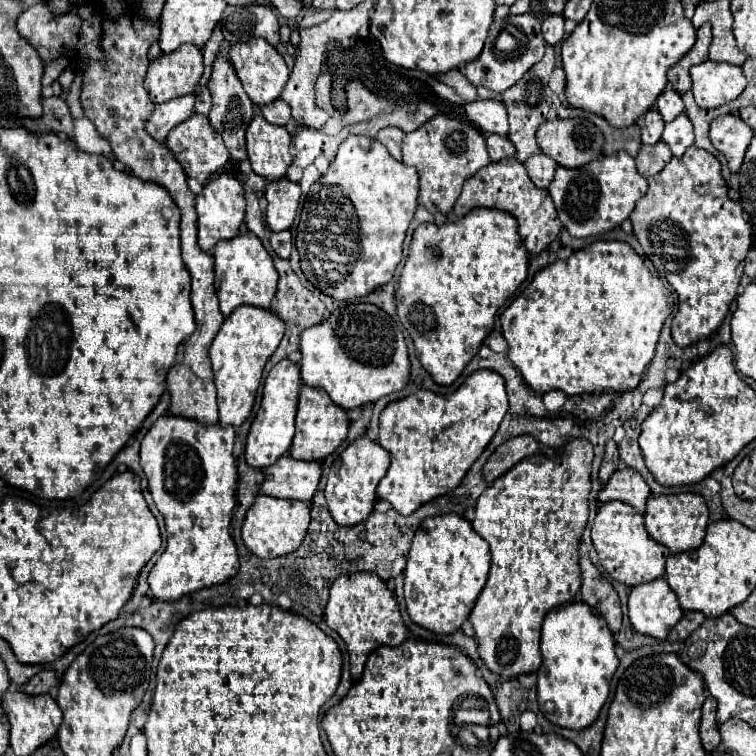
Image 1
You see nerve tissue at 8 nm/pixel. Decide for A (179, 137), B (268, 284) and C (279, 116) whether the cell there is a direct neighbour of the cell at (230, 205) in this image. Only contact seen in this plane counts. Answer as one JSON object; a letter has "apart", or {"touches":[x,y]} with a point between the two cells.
{"A":{"touches":[211,177]},"B":{"touches":[224,239]},"C":"apart"}

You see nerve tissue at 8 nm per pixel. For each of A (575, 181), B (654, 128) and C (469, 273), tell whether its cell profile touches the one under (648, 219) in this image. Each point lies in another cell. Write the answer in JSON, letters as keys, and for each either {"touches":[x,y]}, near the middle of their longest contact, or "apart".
{"A":{"touches":[639,198]},"B":"apart","C":"apart"}

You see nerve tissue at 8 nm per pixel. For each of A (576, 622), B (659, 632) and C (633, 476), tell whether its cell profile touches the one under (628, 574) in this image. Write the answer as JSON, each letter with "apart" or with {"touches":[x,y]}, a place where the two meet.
{"A":"apart","B":{"touches":[648,582]},"C":{"touches":[623,502]}}

